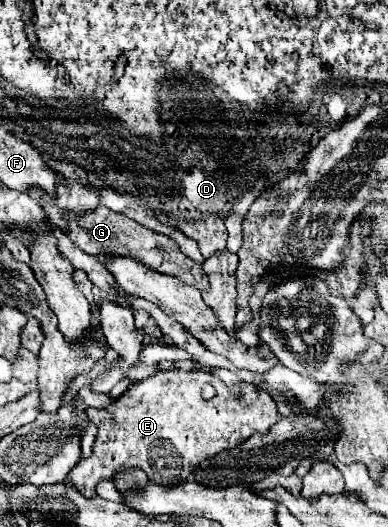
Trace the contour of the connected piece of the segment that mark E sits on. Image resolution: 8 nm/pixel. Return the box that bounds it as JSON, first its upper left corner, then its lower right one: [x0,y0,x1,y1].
[66,369,280,499]

